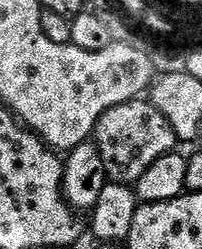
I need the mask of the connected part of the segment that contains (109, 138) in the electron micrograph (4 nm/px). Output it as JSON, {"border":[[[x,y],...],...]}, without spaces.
{"border":[[[138,100],[111,108],[99,120],[95,131],[99,156],[103,160],[106,179],[110,183],[136,184],[139,176],[159,160],[159,156],[174,153],[178,145],[171,124],[153,107],[152,101]]]}

